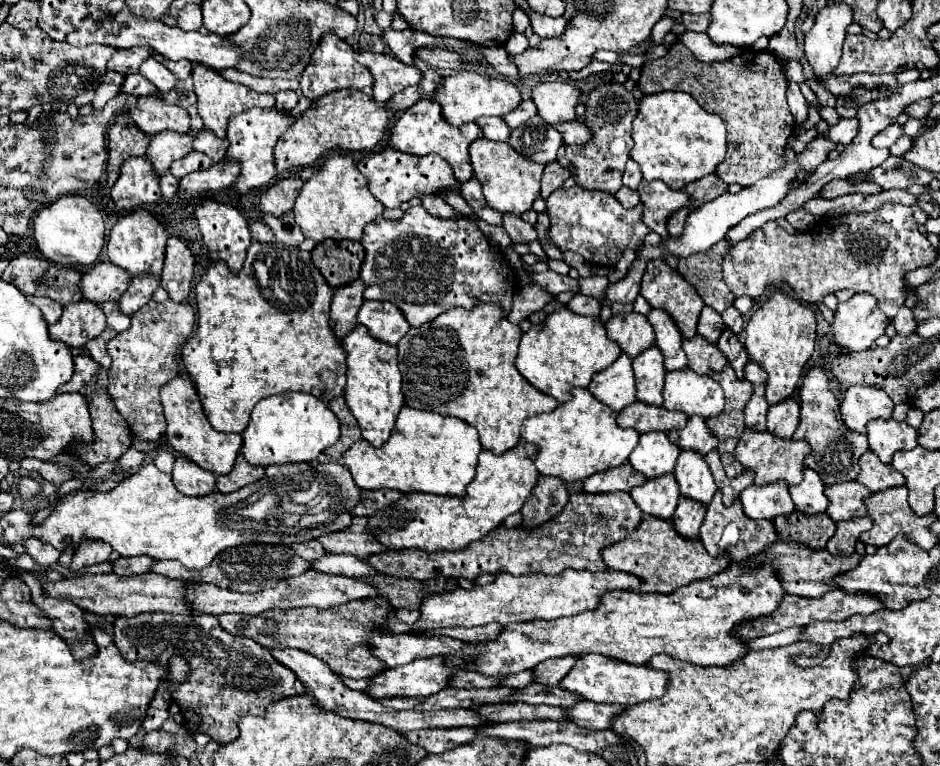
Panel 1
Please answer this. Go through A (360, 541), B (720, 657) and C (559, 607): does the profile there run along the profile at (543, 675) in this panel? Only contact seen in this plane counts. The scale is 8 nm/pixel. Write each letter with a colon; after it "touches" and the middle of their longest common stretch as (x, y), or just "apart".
A: apart
B: touches (554, 658)
C: apart

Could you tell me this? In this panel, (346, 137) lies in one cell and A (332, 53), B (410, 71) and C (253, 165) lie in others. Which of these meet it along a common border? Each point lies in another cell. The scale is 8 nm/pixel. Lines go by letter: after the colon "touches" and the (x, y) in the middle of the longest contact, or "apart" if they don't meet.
A: touches (337, 89)
B: touches (378, 103)
C: touches (275, 145)

